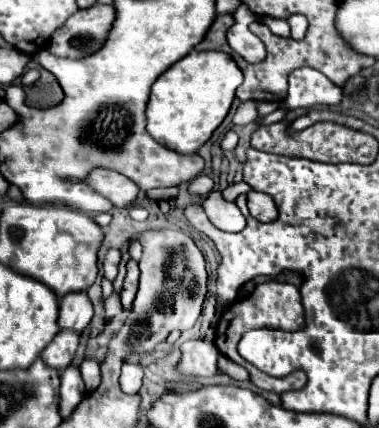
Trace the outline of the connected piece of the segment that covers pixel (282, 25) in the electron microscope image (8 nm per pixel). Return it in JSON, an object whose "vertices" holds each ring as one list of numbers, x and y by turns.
{"vertices":[[261,18,261,22,263,24,267,24,269,26,269,30,273,32,273,34,277,34,277,36,281,36,281,38,289,38,289,26,287,26,287,22,285,20,279,20,279,18]]}

